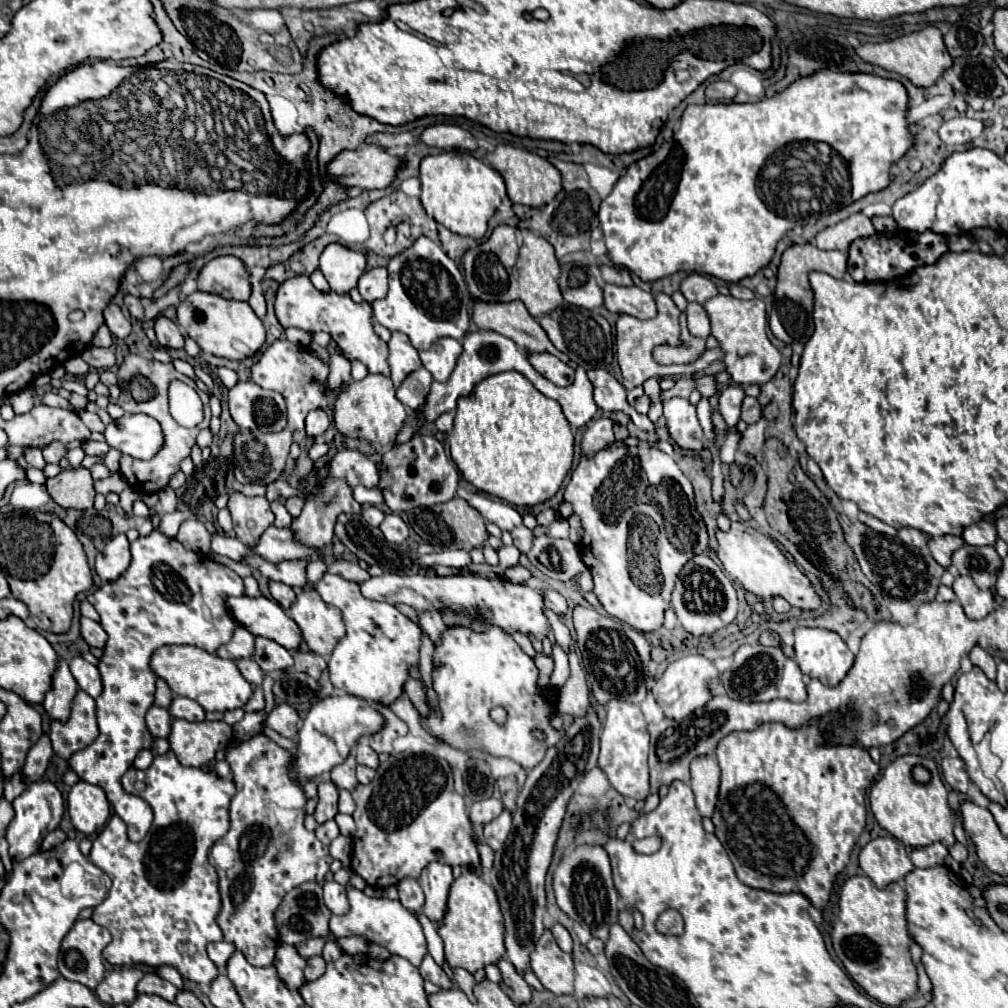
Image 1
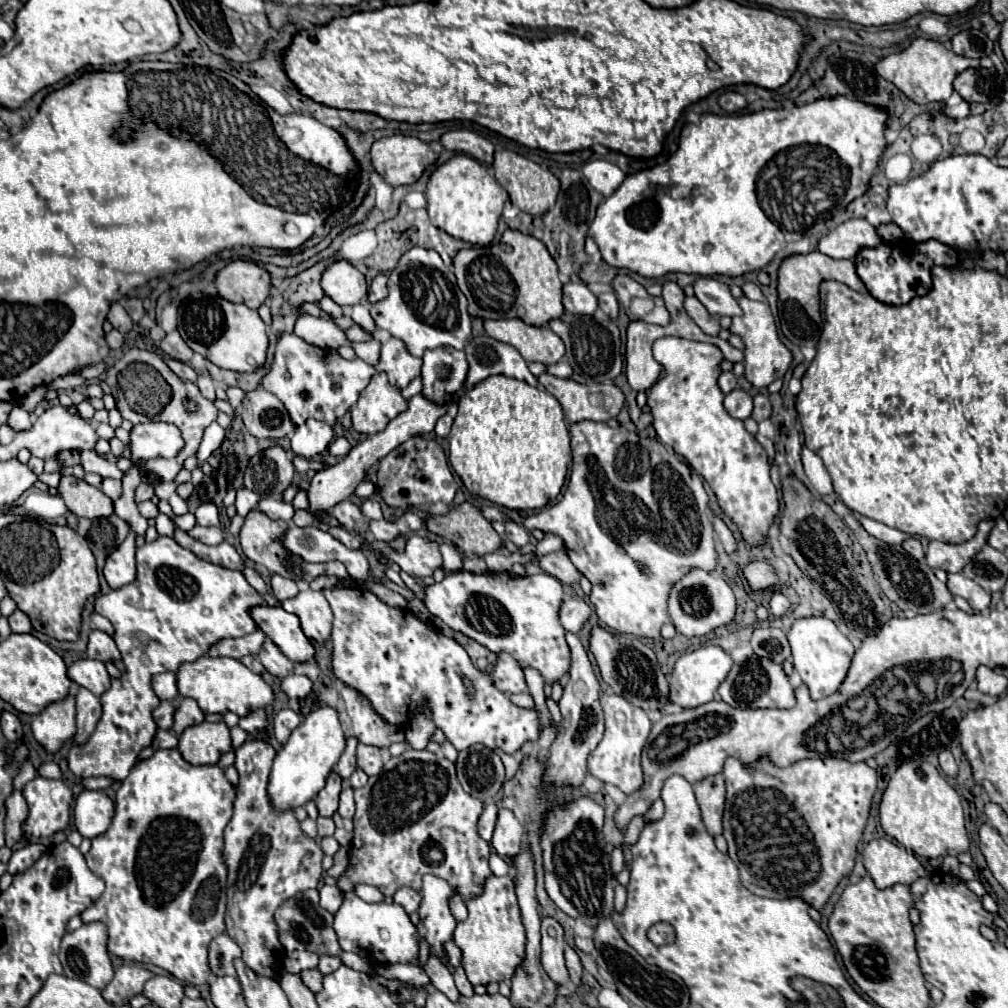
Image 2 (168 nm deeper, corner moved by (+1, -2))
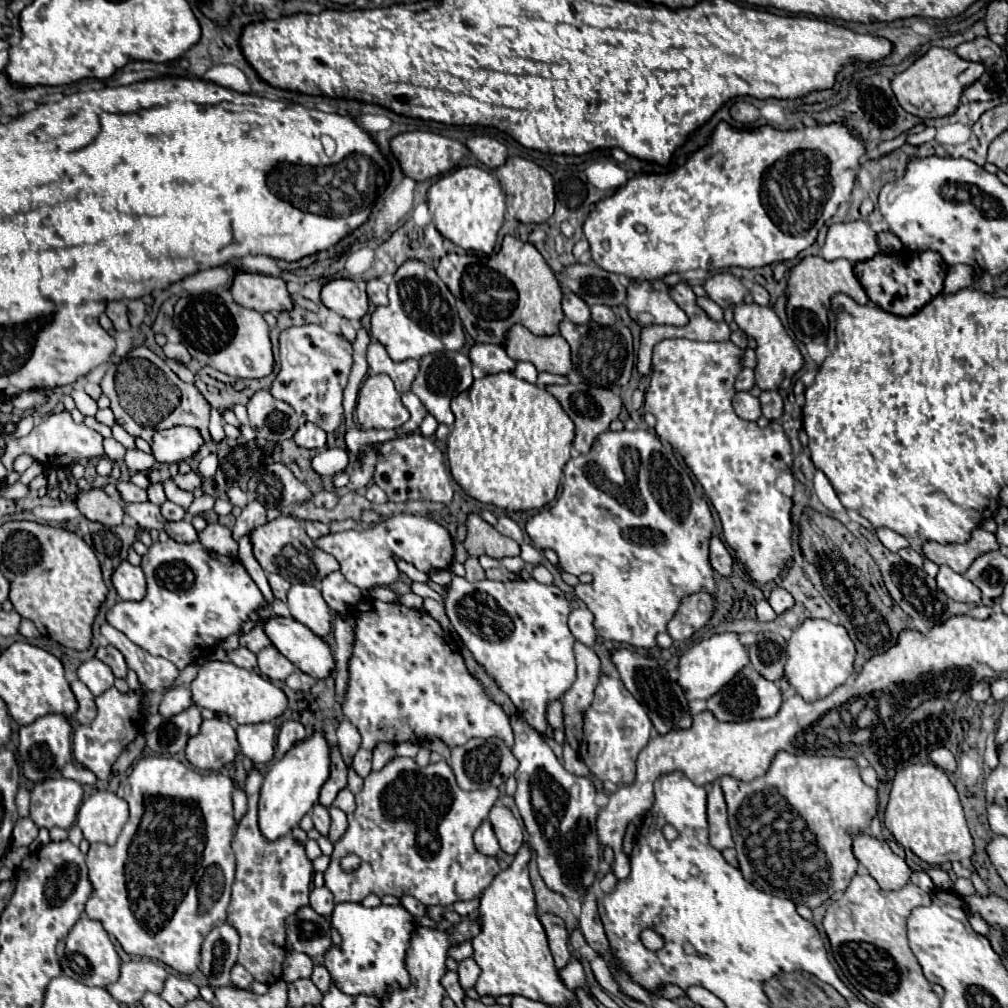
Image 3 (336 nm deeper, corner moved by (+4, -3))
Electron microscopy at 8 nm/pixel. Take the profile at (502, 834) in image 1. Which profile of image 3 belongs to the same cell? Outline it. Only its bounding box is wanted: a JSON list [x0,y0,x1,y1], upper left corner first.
[488,805,524,855]

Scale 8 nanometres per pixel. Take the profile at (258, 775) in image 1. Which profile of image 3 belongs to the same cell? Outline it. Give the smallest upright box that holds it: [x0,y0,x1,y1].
[228,771,312,985]

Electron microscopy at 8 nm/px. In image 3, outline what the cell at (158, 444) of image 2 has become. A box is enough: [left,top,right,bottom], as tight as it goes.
[152,427,204,463]

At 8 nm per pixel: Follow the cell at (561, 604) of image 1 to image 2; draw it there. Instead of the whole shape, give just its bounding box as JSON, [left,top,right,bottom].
[559,596,591,632]

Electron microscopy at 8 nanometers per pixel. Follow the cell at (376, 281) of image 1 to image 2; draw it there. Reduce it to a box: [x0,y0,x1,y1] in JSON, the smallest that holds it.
[369,274,387,302]

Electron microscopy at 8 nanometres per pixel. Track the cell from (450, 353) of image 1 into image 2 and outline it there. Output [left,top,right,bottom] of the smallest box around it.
[423,348,467,402]

